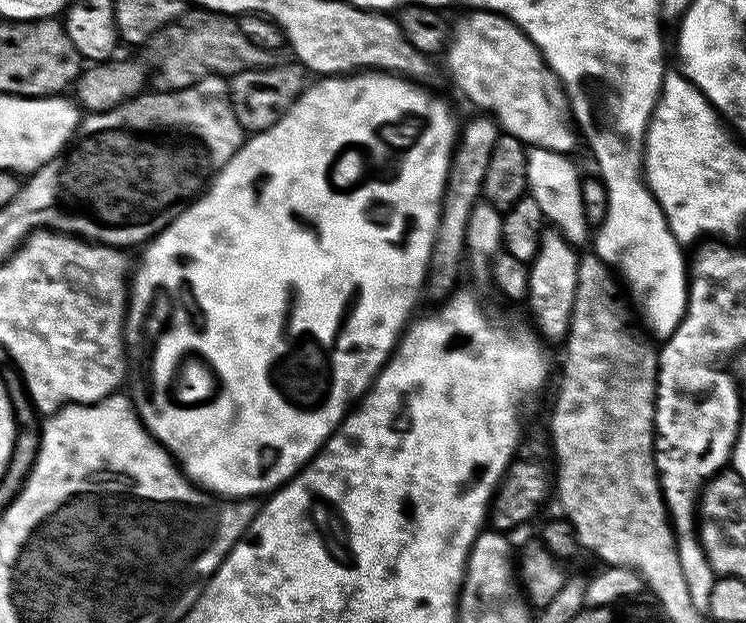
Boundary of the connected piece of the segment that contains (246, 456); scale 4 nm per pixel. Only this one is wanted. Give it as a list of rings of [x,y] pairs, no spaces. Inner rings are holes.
[[[361,70],[355,74],[343,76],[330,76],[317,79],[317,84],[305,87],[300,97],[292,103],[288,113],[272,128],[265,132],[249,135],[244,145],[236,151],[234,158],[230,158],[228,165],[221,172],[216,173],[211,184],[201,195],[199,200],[193,200],[184,211],[179,212],[159,234],[147,241],[144,253],[140,256],[140,265],[135,265],[134,275],[130,280],[130,299],[124,321],[124,331],[127,336],[126,348],[130,353],[130,380],[133,380],[140,389],[134,395],[134,407],[141,420],[144,421],[148,433],[160,443],[165,450],[171,452],[172,459],[182,469],[189,480],[195,482],[201,489],[215,494],[220,498],[260,498],[271,494],[281,486],[288,483],[309,460],[321,451],[328,437],[340,427],[346,413],[349,411],[348,400],[355,401],[369,391],[374,377],[384,367],[386,361],[393,355],[398,344],[398,337],[402,329],[409,323],[408,315],[416,304],[416,295],[421,295],[426,284],[428,274],[428,259],[432,253],[432,243],[436,237],[436,227],[440,221],[440,205],[444,199],[444,187],[448,177],[448,167],[452,165],[452,149],[458,139],[458,123],[452,117],[452,108],[440,96],[427,92],[424,86],[405,77],[397,76],[391,72],[379,70]],[[156,336],[156,344],[148,344],[148,339]]]

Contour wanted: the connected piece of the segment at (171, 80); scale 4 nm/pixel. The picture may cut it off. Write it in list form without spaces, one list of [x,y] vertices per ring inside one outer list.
[[[198,7],[185,11],[180,19],[157,32],[148,41],[146,51],[156,63],[155,87],[161,92],[189,88],[207,76],[230,78],[241,70],[268,68],[274,62],[273,49],[254,46],[254,42],[242,34],[239,23],[233,17],[224,16],[221,12],[205,12]]]

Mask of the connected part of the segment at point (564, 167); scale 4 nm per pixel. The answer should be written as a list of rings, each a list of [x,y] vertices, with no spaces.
[[[528,148],[528,165],[526,174],[528,175],[527,191],[536,199],[538,206],[542,206],[542,214],[545,221],[569,245],[589,243],[590,225],[584,207],[582,206],[582,176],[576,173],[574,165],[568,161],[569,157],[563,152],[551,152],[545,148]]]

